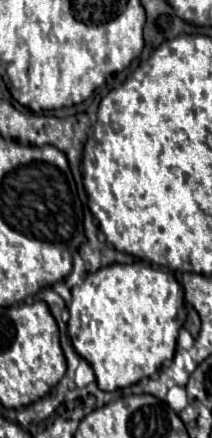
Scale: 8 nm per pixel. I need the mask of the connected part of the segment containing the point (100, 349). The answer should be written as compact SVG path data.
M138 261L132 264L111 264L101 267L97 273L89 273L81 287L71 289L72 317L77 315L77 323L68 323L68 332L73 339L73 347L95 371L97 383L103 391L115 391L137 383L143 377L151 377L163 363L173 359L177 347L177 333L185 323L185 297L177 279L153 265Z

